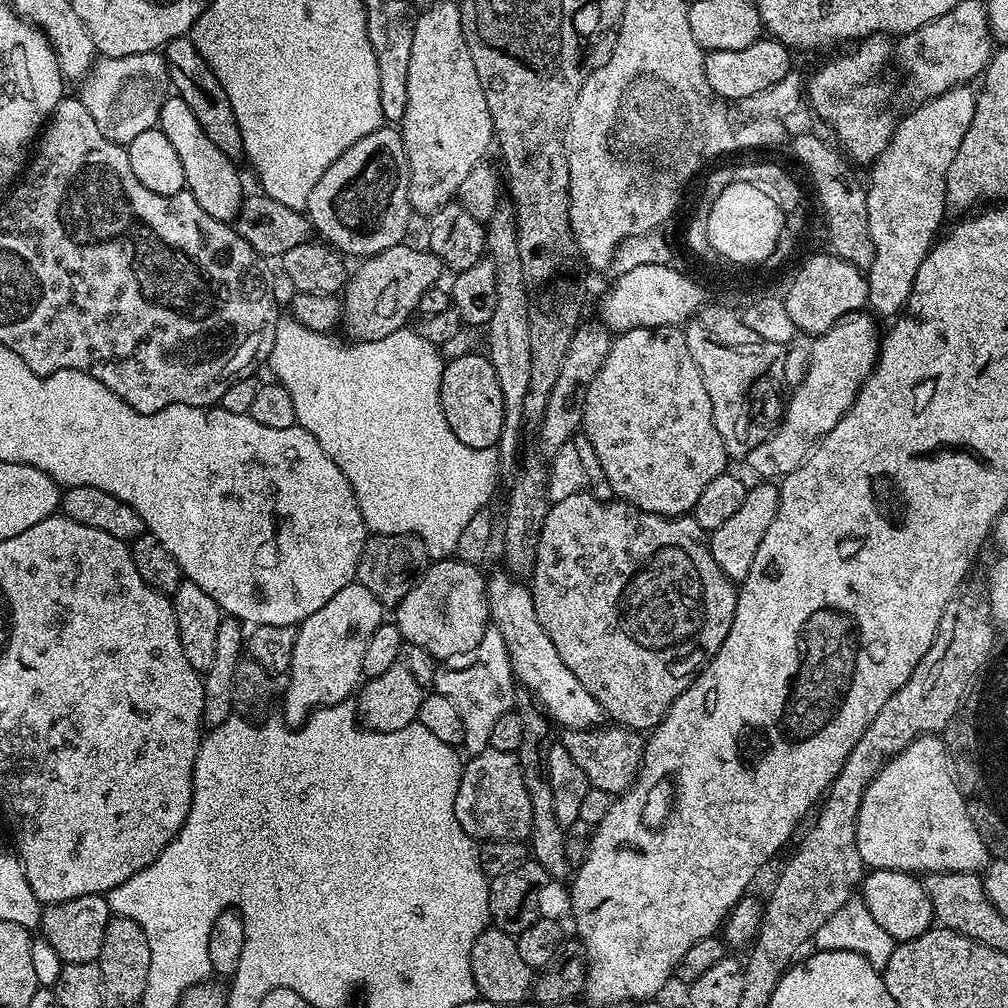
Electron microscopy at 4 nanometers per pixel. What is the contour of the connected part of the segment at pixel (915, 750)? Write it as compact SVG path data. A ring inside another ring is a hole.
M936 734L910 742L870 782L858 810L856 841L862 862L872 870L979 873L990 859L951 777L943 739Z

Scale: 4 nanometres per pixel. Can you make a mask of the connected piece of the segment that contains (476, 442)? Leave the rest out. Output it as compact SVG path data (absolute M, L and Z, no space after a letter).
M467 352L447 361L442 374L440 387L442 414L446 414L446 422L450 422L450 430L458 437L458 442L466 442L466 446L475 448L496 448L500 443L504 411L502 410L502 390L498 386L498 374L494 374L494 366L488 361L487 355Z

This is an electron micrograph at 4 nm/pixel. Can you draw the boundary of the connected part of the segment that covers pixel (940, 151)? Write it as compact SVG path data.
M968 86L951 88L920 102L905 120L901 119L897 123L886 150L871 165L872 181L867 181L866 184L866 210L870 238L874 242L874 262L866 269L867 307L877 317L892 318L904 311L904 304L910 298L910 290L914 286L914 274L918 274L918 266L922 266L941 231L940 223L944 220L944 212L946 213L946 170L950 170L950 162L954 162L954 154L958 154L958 146L962 146L962 138L966 138L966 130L970 130L970 122L974 122L976 92L970 89Z

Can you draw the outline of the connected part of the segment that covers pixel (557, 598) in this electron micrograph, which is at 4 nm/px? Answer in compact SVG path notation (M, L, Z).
M582 491L570 494L570 498L555 501L546 514L546 523L542 525L542 534L538 538L538 558L534 562L534 570L530 577L530 589L534 598L534 614L538 614L538 622L542 622L542 630L554 642L554 650L562 662L566 662L570 674L586 686L590 694L600 703L609 717L612 716L617 725L631 728L633 732L641 734L658 727L662 718L670 710L674 701L683 694L696 680L696 673L701 672L712 655L726 642L726 634L730 634L730 622L734 622L736 609L737 585L714 562L714 554L710 554L708 545L710 536L698 526L698 522L691 514L686 516L659 516L650 514L646 510L638 510L633 504L626 504L619 498L599 500Z

